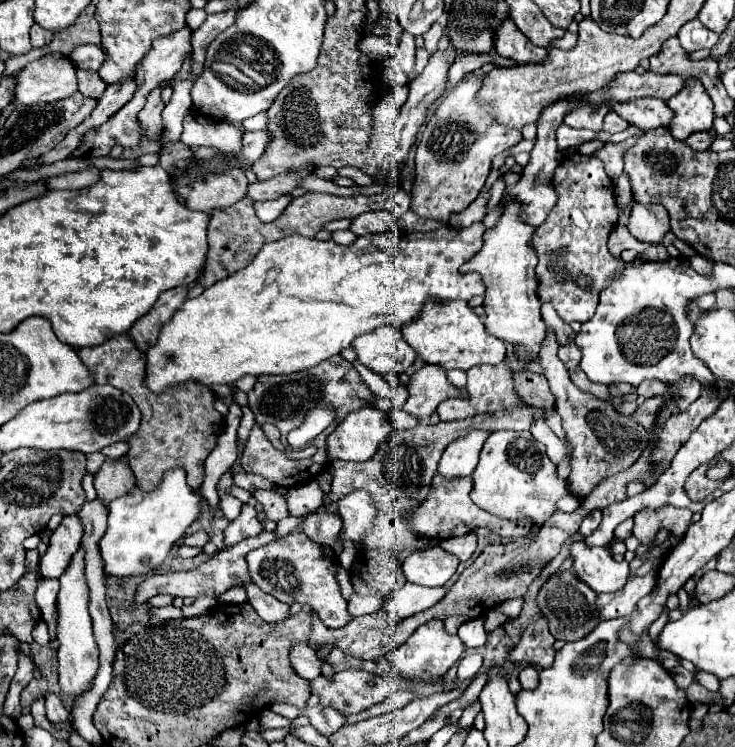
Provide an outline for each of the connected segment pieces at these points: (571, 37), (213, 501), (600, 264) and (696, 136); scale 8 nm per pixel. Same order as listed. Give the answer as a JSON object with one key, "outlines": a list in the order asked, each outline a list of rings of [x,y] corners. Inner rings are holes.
{"outlines":[[[[566,32],[562,38],[558,38],[558,40],[552,40],[550,42],[550,46],[548,46],[548,50],[552,50],[552,48],[558,48],[558,50],[572,50],[574,46],[576,46],[576,34],[570,34],[570,32]]],[[[234,402],[230,406],[228,416],[224,418],[224,432],[218,438],[218,446],[210,452],[208,460],[204,462],[204,470],[206,470],[206,478],[204,484],[200,486],[200,492],[208,504],[208,508],[212,512],[216,512],[218,508],[218,492],[216,492],[216,484],[220,480],[220,476],[228,470],[232,470],[234,462],[238,460],[238,446],[236,446],[236,432],[240,426],[240,406]]],[[[572,154],[566,156],[558,168],[554,170],[554,186],[560,194],[556,206],[548,214],[548,218],[538,226],[536,240],[532,242],[538,252],[538,278],[542,300],[550,300],[554,310],[564,322],[586,322],[594,316],[598,306],[598,292],[608,288],[614,280],[618,280],[628,266],[622,258],[616,258],[608,252],[608,234],[610,226],[618,220],[616,198],[614,198],[614,182],[608,178],[604,170],[604,162],[596,156]],[[588,274],[592,278],[592,292],[576,288],[576,276]]],[[[694,132],[694,134],[690,134],[690,136],[684,140],[684,144],[690,146],[692,150],[706,150],[712,140],[714,140],[714,138],[712,138],[708,132]]]]}

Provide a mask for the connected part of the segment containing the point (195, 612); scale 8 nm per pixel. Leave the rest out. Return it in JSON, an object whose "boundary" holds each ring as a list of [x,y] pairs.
{"boundary":[[[198,596],[198,598],[194,600],[194,604],[192,604],[192,606],[184,606],[184,608],[182,608],[184,618],[206,614],[206,612],[208,612],[208,610],[212,610],[218,602],[220,602],[220,598],[218,598],[218,596]]]}

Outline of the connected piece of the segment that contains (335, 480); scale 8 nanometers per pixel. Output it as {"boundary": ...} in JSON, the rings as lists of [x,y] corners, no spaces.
{"boundary":[[[510,408],[506,412],[496,412],[496,414],[486,414],[486,416],[474,416],[474,420],[456,420],[456,422],[438,422],[434,426],[430,424],[418,424],[414,430],[404,430],[404,432],[392,432],[376,450],[376,454],[366,460],[366,462],[344,462],[344,460],[334,460],[328,472],[332,474],[332,490],[326,494],[326,504],[328,502],[338,502],[348,490],[362,488],[374,496],[374,502],[380,508],[380,518],[378,524],[374,524],[374,532],[370,532],[370,540],[366,540],[366,550],[360,554],[360,560],[354,562],[352,566],[352,586],[354,594],[348,602],[348,612],[352,618],[364,616],[364,614],[374,614],[384,608],[386,596],[390,592],[396,592],[406,584],[406,578],[402,574],[400,562],[396,560],[398,552],[404,548],[418,544],[424,546],[430,540],[414,536],[402,524],[402,516],[406,510],[410,510],[414,504],[420,504],[426,498],[426,492],[430,488],[430,480],[436,474],[436,466],[440,460],[442,450],[454,442],[460,436],[466,436],[472,432],[476,426],[486,432],[496,432],[498,430],[524,431],[530,428],[532,422],[532,412],[530,410],[520,410],[520,408]]]}

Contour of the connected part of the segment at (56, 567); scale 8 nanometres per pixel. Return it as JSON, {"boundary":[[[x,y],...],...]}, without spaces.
{"boundary":[[[76,514],[64,516],[62,524],[52,530],[48,552],[40,558],[40,576],[42,578],[60,578],[66,570],[66,564],[70,562],[70,556],[78,550],[78,544],[82,540],[84,528]]]}

